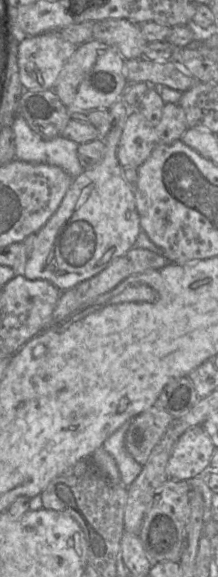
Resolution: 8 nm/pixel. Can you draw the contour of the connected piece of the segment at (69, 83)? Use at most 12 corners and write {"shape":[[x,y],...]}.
{"shape":[[77,46],[53,90],[69,111],[108,110],[128,84],[125,59]]}

